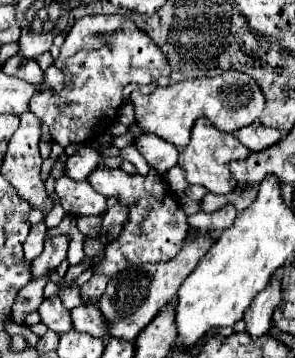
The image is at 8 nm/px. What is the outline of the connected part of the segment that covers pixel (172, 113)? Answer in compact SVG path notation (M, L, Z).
M221 76L215 78L195 78L185 80L167 88L155 88L153 94L145 96L139 90L131 94L131 102L135 108L135 124L143 130L143 134L155 134L165 142L185 148L189 142L191 128L197 118L209 118L215 128L221 132L235 132L251 122L255 122L265 108L265 98L259 86L249 78L247 84L221 88Z

